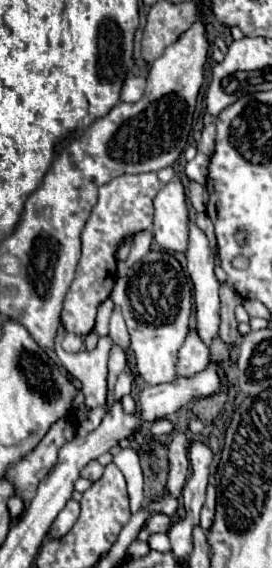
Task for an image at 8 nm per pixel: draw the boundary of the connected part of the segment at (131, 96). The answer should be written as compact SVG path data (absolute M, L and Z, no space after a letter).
M131 77L123 85L121 101L127 101L127 103L139 101L143 97L143 91L145 91L145 79L143 77Z

